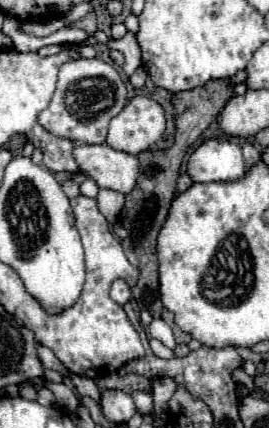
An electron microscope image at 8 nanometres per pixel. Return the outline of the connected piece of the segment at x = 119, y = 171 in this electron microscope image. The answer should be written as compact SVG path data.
M75 145L73 157L83 173L87 173L101 189L127 195L139 177L137 157L115 151L109 145Z

